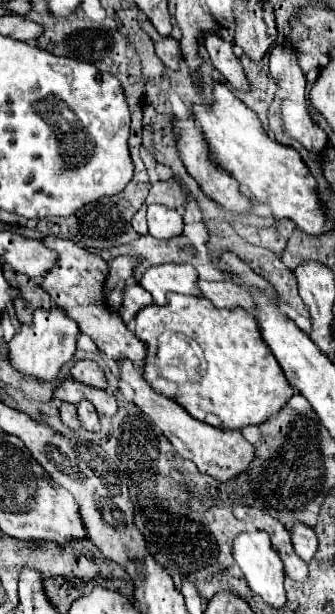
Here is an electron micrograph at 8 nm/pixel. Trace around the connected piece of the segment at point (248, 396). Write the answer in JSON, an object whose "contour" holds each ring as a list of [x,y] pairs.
{"contour":[[[167,294],[165,306],[151,304],[139,310],[133,320],[133,328],[137,338],[147,344],[143,366],[143,376],[147,378],[147,382],[153,384],[155,392],[179,402],[195,420],[219,426],[223,430],[237,430],[241,426],[261,424],[265,418],[279,412],[293,394],[293,388],[287,382],[281,366],[261,340],[255,318],[251,314],[243,314],[241,308],[219,310],[207,298]]]}

